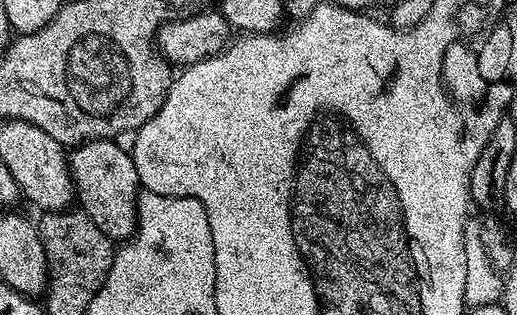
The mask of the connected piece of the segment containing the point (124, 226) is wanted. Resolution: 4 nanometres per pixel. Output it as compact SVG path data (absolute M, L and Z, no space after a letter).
M90 139L89 142L80 144L68 152L69 175L73 179L73 189L75 192L76 202L79 204L80 210L87 213L87 217L91 217L91 221L95 221L95 225L99 225L99 229L103 229L103 233L114 241L124 241L132 237L137 232L137 196L139 194L139 184L137 174L135 173L135 165L133 164L133 156L128 150L125 151L120 147L120 142L112 139Z

